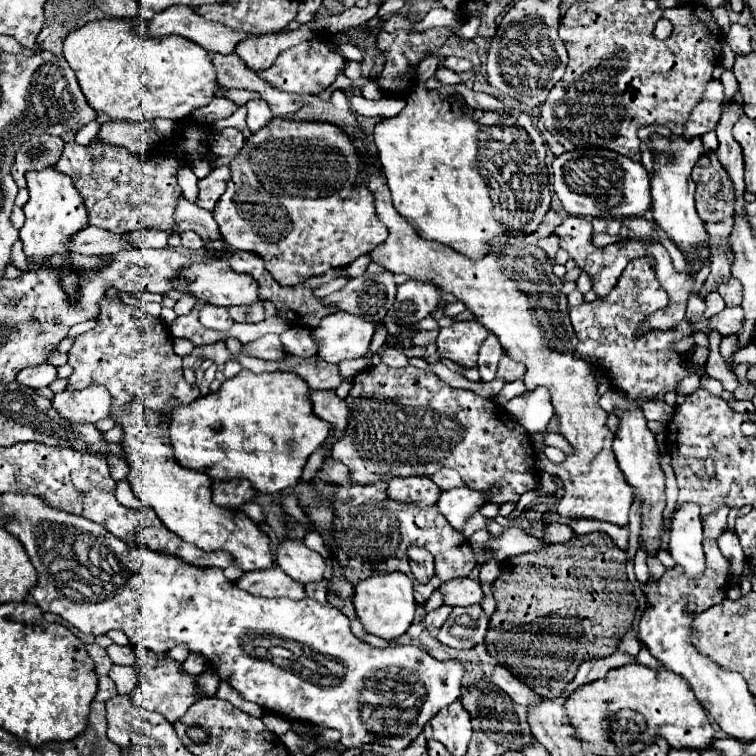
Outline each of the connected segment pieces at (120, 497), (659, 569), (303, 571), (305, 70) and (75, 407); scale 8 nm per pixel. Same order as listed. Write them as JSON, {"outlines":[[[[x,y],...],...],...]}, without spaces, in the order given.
{"outlines":[[[[119,481],[115,485],[115,497],[123,507],[139,509],[139,497],[135,497],[135,493],[131,493],[131,483],[129,481]]],[[[648,556],[647,558],[647,566],[649,569],[649,576],[654,578],[654,580],[659,580],[666,571],[662,563],[660,563],[657,558],[652,558],[652,556]]],[[[299,539],[283,541],[275,551],[275,563],[295,581],[309,583],[323,577],[323,557]]],[[[319,35],[311,41],[299,43],[287,51],[283,51],[269,69],[259,73],[259,77],[263,77],[269,85],[273,85],[281,91],[287,91],[287,93],[317,95],[317,93],[325,91],[337,79],[337,75],[343,67],[345,67],[345,59],[339,53],[335,53],[327,35]]],[[[87,387],[77,393],[61,391],[51,399],[55,411],[71,423],[97,423],[99,419],[109,417],[111,395],[103,387]]]]}

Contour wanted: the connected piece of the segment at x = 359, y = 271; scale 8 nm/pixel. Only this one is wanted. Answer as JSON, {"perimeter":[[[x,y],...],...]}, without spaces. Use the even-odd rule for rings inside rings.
{"perimeter":[[[359,257],[357,261],[353,261],[353,263],[347,267],[349,277],[361,277],[361,275],[365,275],[367,265],[369,265],[369,259],[367,259],[367,257]]]}

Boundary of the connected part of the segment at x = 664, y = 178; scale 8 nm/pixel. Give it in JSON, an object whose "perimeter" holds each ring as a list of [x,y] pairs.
{"perimeter":[[[653,135],[651,143],[655,149],[661,153],[655,155],[655,173],[651,177],[651,211],[653,219],[657,223],[657,229],[665,231],[669,239],[677,245],[677,249],[685,255],[685,261],[689,265],[689,275],[695,275],[705,261],[709,261],[709,249],[711,249],[711,239],[709,233],[705,231],[705,223],[699,219],[695,211],[695,183],[691,179],[691,169],[697,163],[697,159],[703,155],[703,143],[701,139],[687,141],[683,137],[659,137]]]}

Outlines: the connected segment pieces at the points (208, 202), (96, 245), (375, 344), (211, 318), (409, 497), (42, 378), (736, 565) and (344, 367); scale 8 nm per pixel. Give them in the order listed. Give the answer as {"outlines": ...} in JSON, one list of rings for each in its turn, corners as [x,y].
{"outlines":[[[[215,167],[205,179],[199,179],[199,195],[197,195],[197,205],[201,209],[213,211],[215,203],[219,201],[219,197],[225,191],[227,181],[231,179],[231,171],[229,167]]],[[[93,225],[81,229],[71,241],[71,251],[81,255],[113,255],[125,249],[135,249],[135,245],[121,239],[117,234]]],[[[377,323],[375,328],[375,334],[372,338],[368,353],[376,354],[380,350],[382,350],[386,345],[388,347],[391,346],[390,344],[387,344],[388,342],[386,342],[388,335],[389,334],[385,326],[382,323]]],[[[205,305],[199,313],[199,321],[209,329],[219,329],[219,331],[229,329],[235,323],[225,307],[215,307],[215,305]]],[[[395,477],[389,481],[387,495],[395,501],[411,501],[425,505],[435,505],[441,489],[427,477]]],[[[43,363],[43,365],[35,365],[35,367],[27,367],[23,369],[19,375],[17,375],[17,381],[27,385],[27,387],[33,387],[33,389],[39,389],[39,387],[49,387],[49,383],[53,383],[57,379],[57,369],[49,363]]],[[[727,525],[727,529],[723,529],[723,537],[719,537],[719,549],[721,553],[729,559],[731,563],[731,579],[737,581],[739,579],[739,573],[743,571],[745,563],[747,563],[747,557],[739,545],[739,539],[737,539],[737,533],[735,533],[735,527]]],[[[361,357],[361,359],[353,359],[353,361],[343,361],[343,363],[339,365],[339,373],[341,373],[343,379],[351,381],[357,373],[361,373],[361,371],[367,369],[367,367],[371,367],[369,357]]]]}

